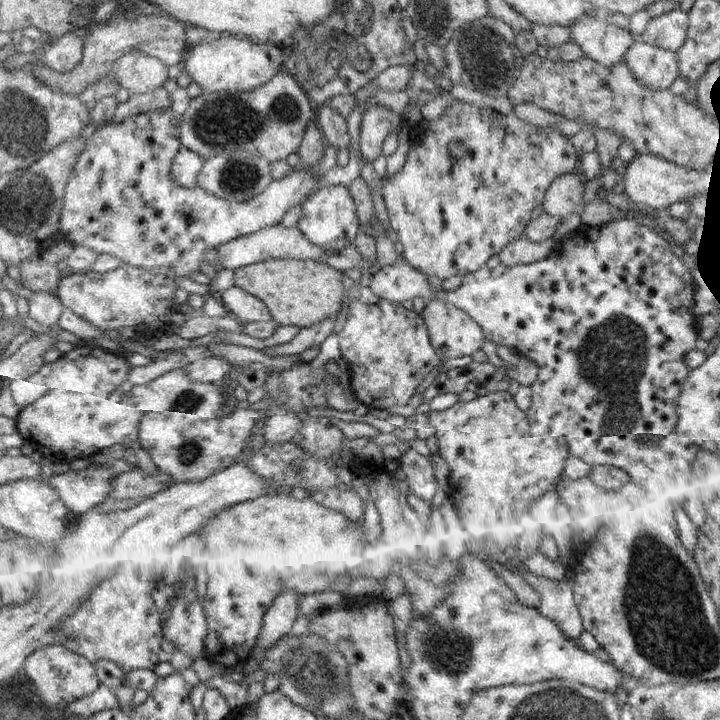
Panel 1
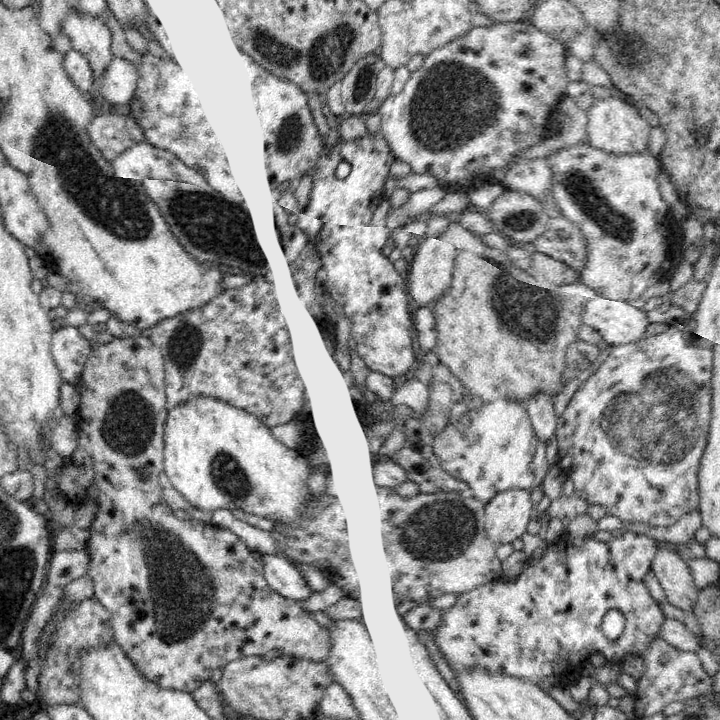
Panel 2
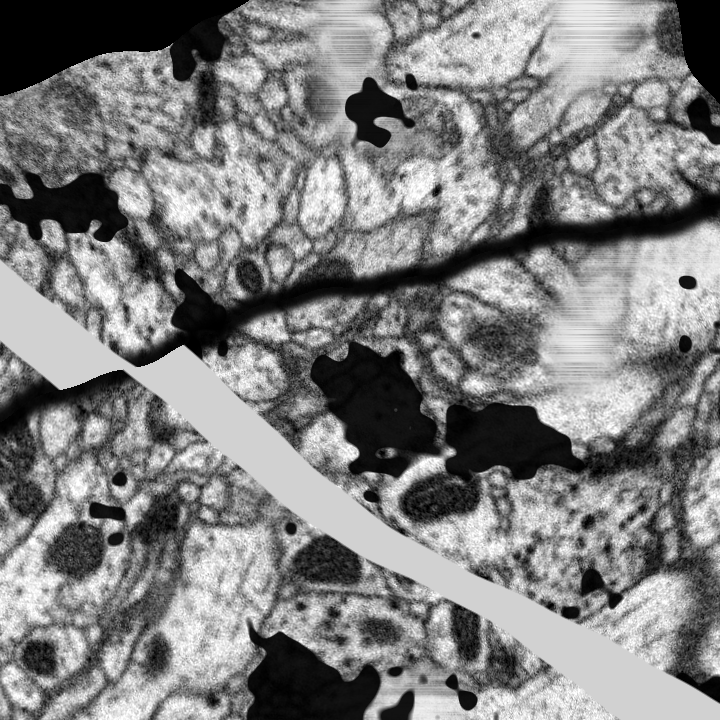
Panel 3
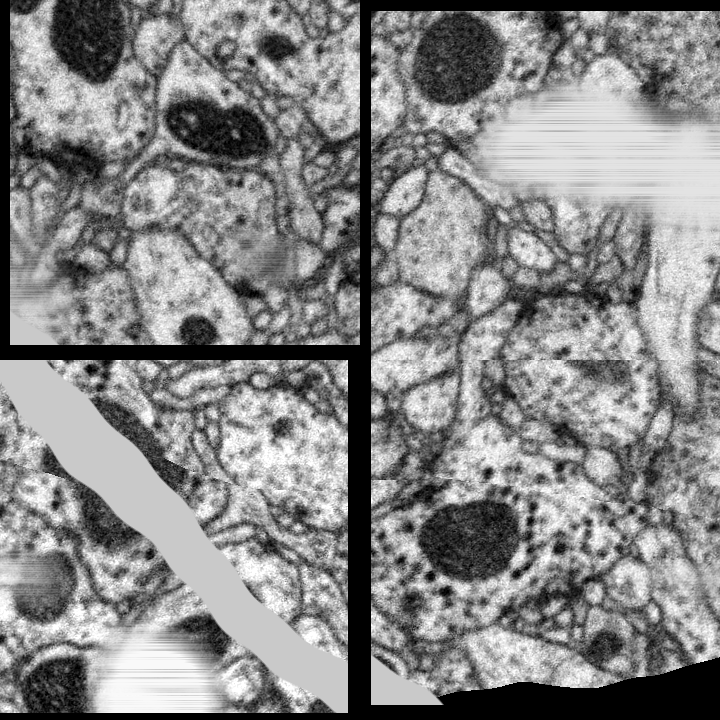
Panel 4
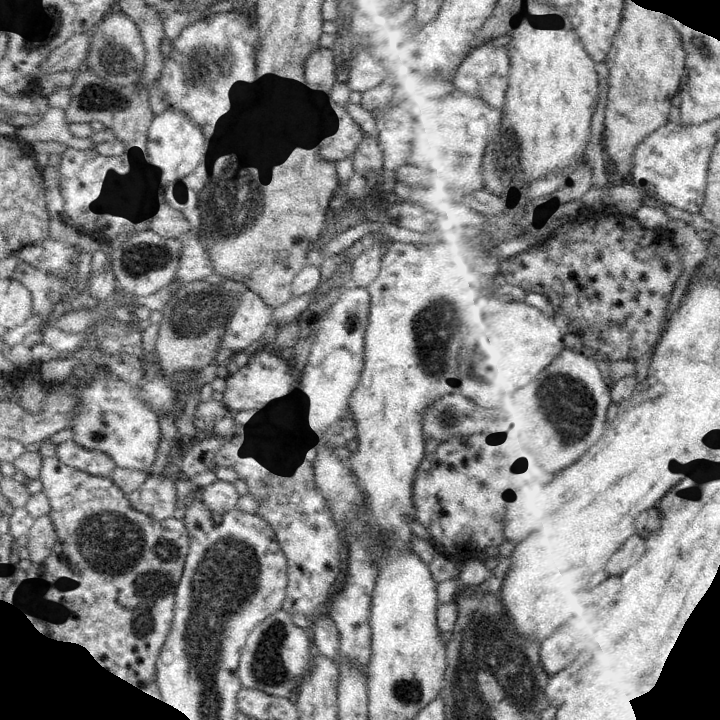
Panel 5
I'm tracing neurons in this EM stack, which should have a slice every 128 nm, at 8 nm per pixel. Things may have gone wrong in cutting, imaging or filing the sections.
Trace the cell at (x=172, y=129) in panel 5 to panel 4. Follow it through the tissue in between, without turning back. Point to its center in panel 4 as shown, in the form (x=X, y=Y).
(x=529, y=251)

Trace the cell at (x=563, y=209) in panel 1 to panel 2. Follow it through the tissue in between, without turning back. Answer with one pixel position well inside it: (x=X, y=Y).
(x=673, y=575)

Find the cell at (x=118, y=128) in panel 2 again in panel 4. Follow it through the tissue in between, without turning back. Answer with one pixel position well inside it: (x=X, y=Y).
(x=156, y=37)

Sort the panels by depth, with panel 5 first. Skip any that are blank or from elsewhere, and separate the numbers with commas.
5, 3, 2, 4, 1

